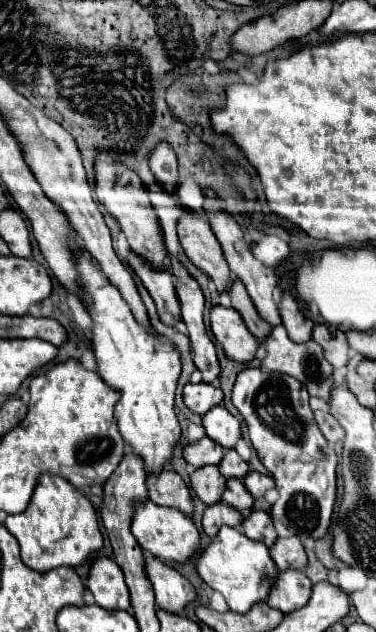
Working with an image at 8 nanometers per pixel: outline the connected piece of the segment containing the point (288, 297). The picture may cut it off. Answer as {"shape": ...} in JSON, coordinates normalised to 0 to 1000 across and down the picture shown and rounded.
{"shape":[[[755,459],[745,475],[745,497],[750,497],[750,513],[782,541],[819,541],[830,535],[835,513],[809,503],[777,459]]]}

